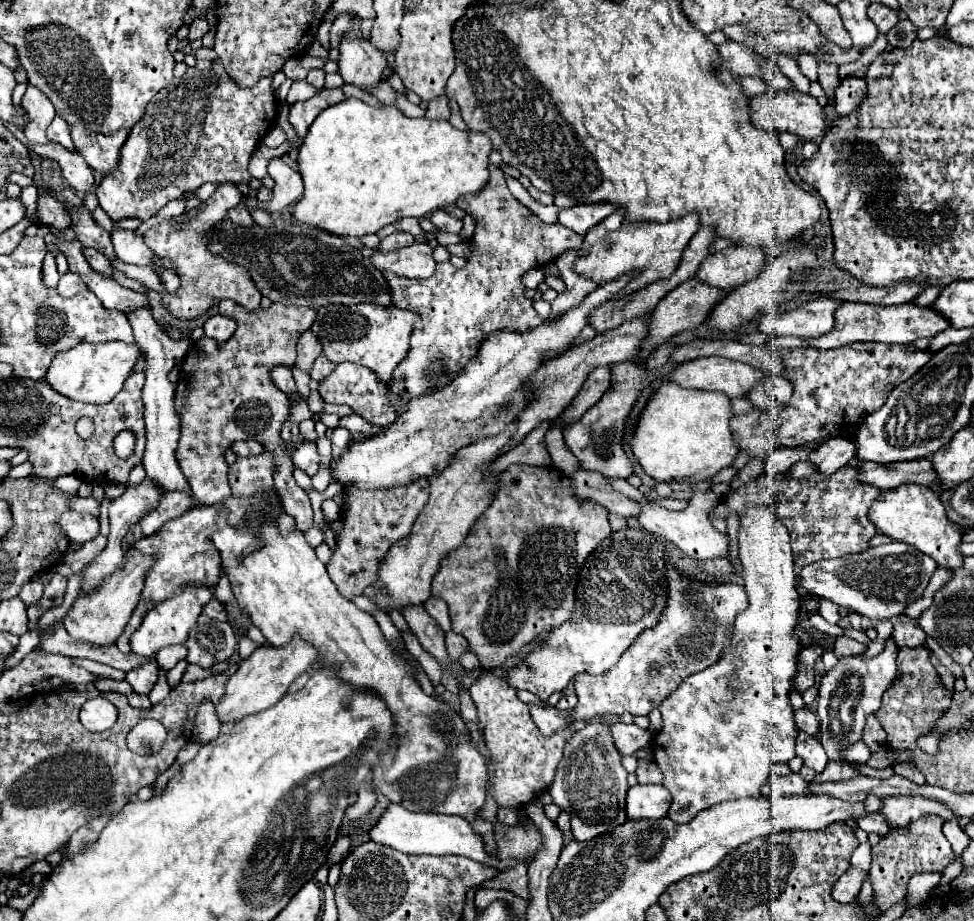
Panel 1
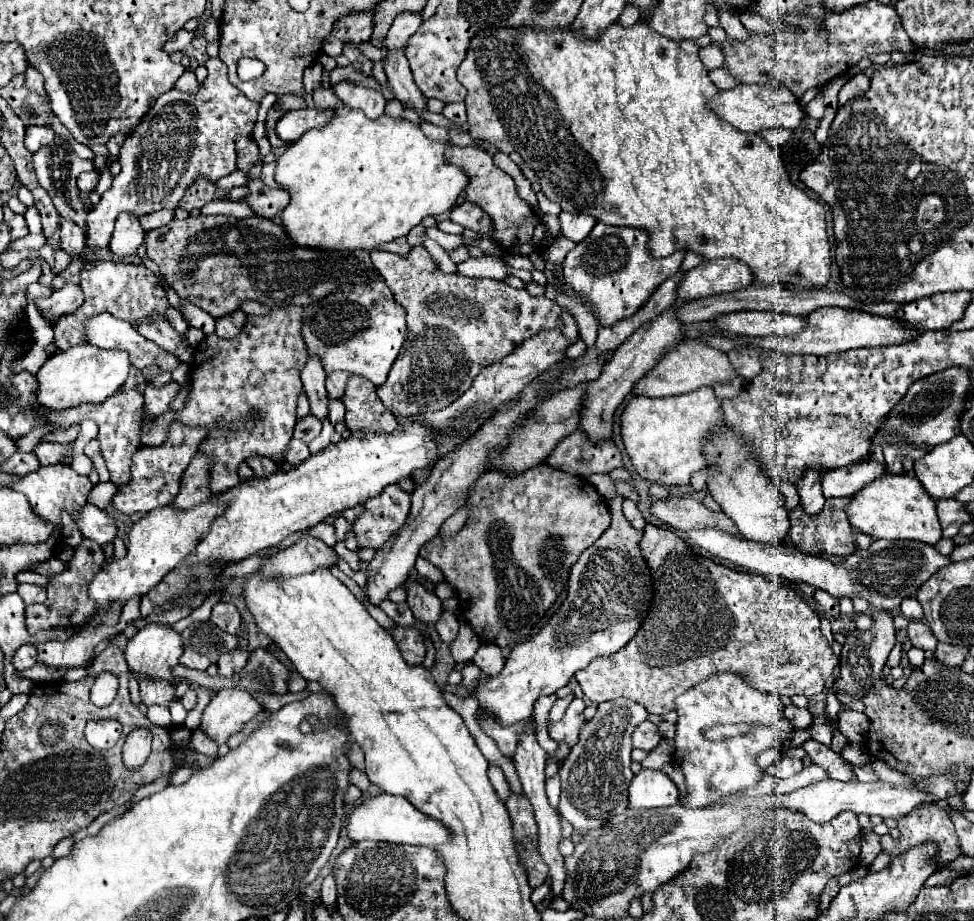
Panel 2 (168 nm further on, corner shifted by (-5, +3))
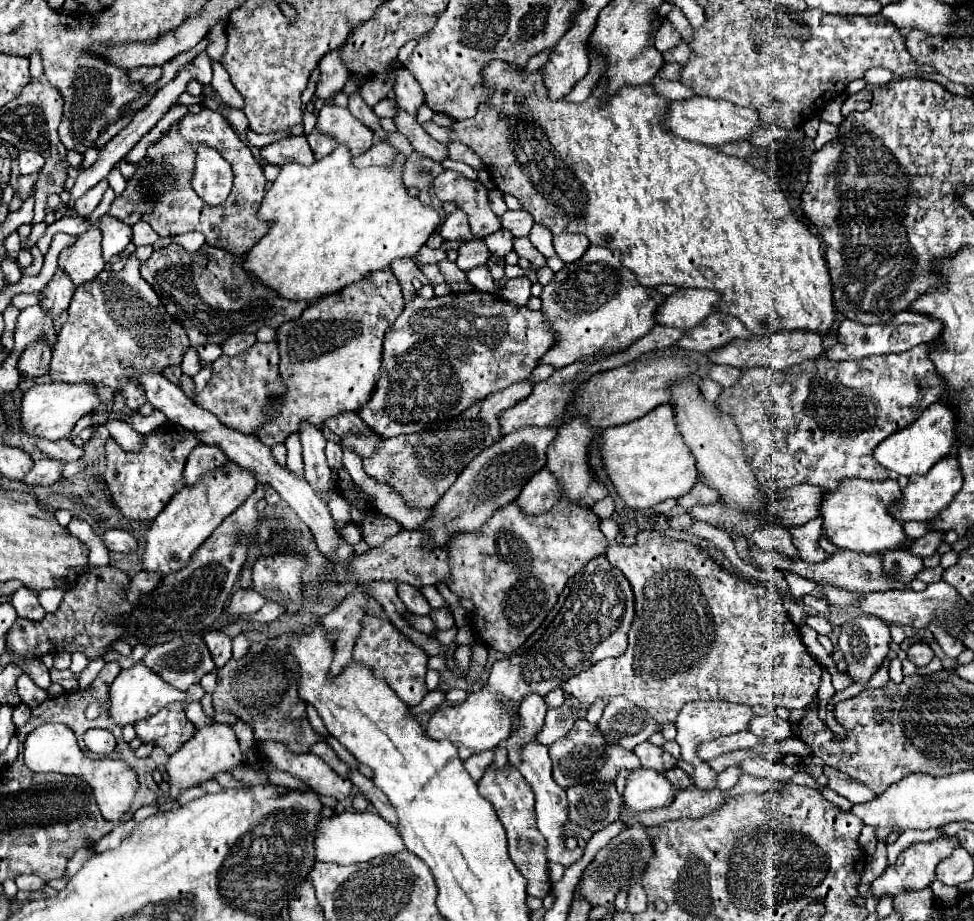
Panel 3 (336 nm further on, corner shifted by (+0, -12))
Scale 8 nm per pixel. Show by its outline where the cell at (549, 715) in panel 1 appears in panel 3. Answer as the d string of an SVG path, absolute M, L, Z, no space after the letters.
M577 719L573 729L549 747L549 757L553 761L553 779L563 789L577 783L591 783L593 779L601 779L601 783L615 783L615 777L621 769L641 767L633 751L625 751L619 749L615 743L607 743L599 727L589 723L587 719Z

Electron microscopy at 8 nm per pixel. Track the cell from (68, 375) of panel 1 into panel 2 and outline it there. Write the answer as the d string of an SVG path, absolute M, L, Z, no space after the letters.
M78 344L64 352L56 352L38 370L38 402L46 408L72 408L84 402L104 402L108 396L116 394L128 378L130 360L126 352L120 350L100 350L90 344Z

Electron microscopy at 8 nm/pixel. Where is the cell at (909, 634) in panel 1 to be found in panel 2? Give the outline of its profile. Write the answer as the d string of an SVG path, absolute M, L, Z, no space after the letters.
M918 620L908 624L908 640L912 642L912 646L922 648L922 650L934 650L938 644L932 630L924 622L918 622Z

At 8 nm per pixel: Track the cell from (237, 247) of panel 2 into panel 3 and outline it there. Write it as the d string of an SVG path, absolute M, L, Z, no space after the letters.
M207 243L195 253L187 253L179 245L169 245L169 247L153 251L153 255L145 263L141 263L141 275L157 291L167 313L173 315L185 327L187 337L191 341L191 347L197 349L199 345L205 345L205 343L219 343L221 345L221 343L225 343L225 339L229 339L237 333L255 333L259 327L277 329L285 321L299 319L303 309L309 305L305 301L295 303L295 301L281 299L273 289L269 289L269 287L257 283L253 277L249 277L243 271L243 261L245 261L245 255L235 257L235 255L231 255L223 249L211 247Z

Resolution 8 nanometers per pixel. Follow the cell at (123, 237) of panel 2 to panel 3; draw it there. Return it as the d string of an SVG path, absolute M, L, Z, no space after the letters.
M105 215L101 219L101 245L103 245L103 259L111 261L113 255L121 253L131 243L131 227L125 225L119 219L113 219L111 215Z

